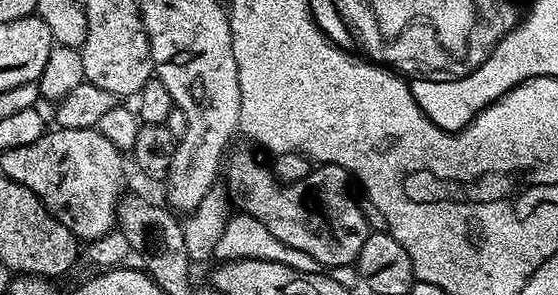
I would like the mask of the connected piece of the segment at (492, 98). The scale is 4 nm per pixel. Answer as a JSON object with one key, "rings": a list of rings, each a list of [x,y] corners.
{"rings":[[[507,36],[500,38],[487,59],[465,76],[442,79],[419,78],[415,81],[417,81],[413,84],[415,101],[419,109],[427,115],[429,122],[433,122],[446,132],[462,132],[480,113],[475,108],[475,100],[487,100],[495,104],[507,92],[514,90],[513,85],[507,84]]]}

